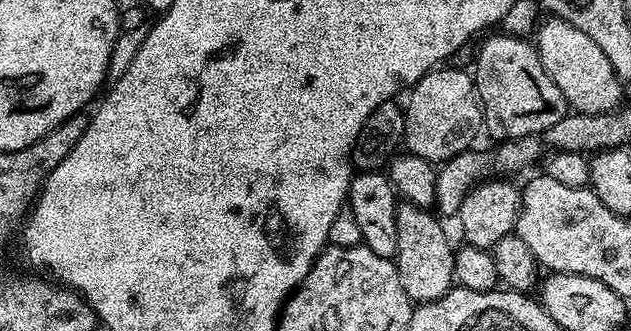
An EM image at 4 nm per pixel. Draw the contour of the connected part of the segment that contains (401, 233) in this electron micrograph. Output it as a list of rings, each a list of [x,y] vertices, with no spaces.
[[[407,201],[401,202],[396,209],[398,249],[394,262],[400,274],[402,289],[406,289],[409,299],[416,305],[440,299],[454,286],[456,273],[454,246],[452,247],[439,221],[441,222],[431,210],[415,207]]]

